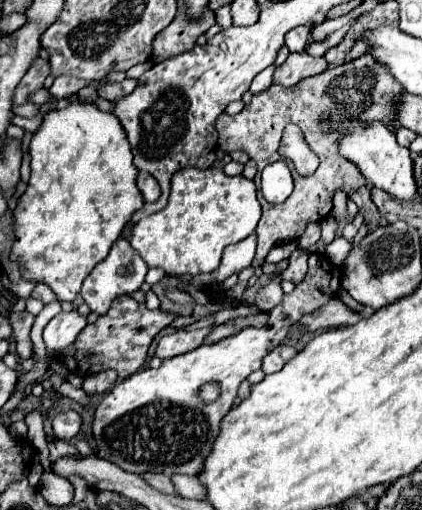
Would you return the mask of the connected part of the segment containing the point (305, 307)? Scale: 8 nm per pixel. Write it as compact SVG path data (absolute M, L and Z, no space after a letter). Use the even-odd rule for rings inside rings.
M311 254L303 282L299 282L291 294L283 296L283 306L279 304L269 312L269 322L265 326L247 326L239 334L223 338L213 346L203 344L187 354L167 358L157 370L139 370L121 380L105 394L95 410L93 438L97 456L135 474L151 470L167 476L175 472L195 476L195 472L201 470L201 460L205 460L205 454L209 454L209 448L217 438L221 418L233 406L239 384L251 372L261 368L263 356L287 338L289 330L301 322L301 316L327 304L339 288L339 266L333 266L321 254ZM211 380L221 384L221 394L213 404L205 406L195 392L201 384Z

